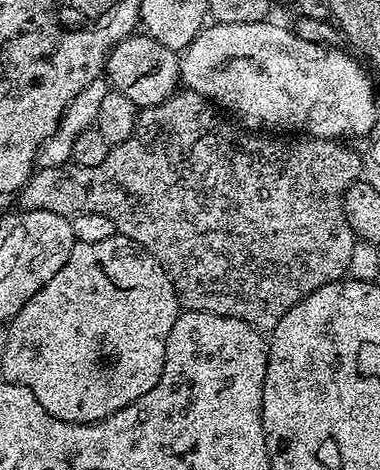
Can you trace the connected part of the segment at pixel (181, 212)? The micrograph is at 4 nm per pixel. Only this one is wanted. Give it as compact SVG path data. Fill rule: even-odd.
M179 89L164 101L160 101L160 105L141 108L132 137L128 137L128 141L113 144L108 157L104 157L100 165L81 167L80 164L71 161L63 163L61 167L38 167L21 191L17 192L16 200L18 199L19 203L17 206L24 211L43 211L67 217L84 213L100 213L100 217L108 217L108 221L112 221L117 234L139 243L165 269L174 286L174 292L178 294L179 304L185 310L207 311L224 317L232 317L252 325L258 331L269 333L278 324L280 317L284 317L284 313L288 313L292 305L308 297L308 293L347 278L356 236L348 225L348 217L342 208L342 197L355 181L363 178L364 159L352 148L345 147L345 142L337 139L321 139L315 135L290 137L294 139L269 139L266 135L269 134L255 133L231 121L215 104L205 99L200 93L189 89Z

